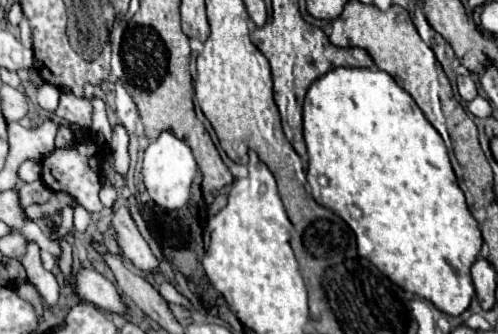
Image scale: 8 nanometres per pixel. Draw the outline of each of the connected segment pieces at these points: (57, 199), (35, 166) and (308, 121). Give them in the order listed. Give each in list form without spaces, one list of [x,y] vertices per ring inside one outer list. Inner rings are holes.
[[[54,191],[52,197],[42,203],[42,205],[30,205],[24,209],[26,217],[29,219],[36,219],[36,217],[52,217],[56,213],[60,213],[60,209],[64,205],[76,205],[76,201],[68,195],[68,193],[60,193],[60,191]]]
[[[26,159],[20,169],[18,169],[18,177],[20,181],[24,183],[32,183],[32,181],[38,181],[40,179],[40,173],[42,173],[42,165],[40,161],[34,161],[34,159]]]
[[[334,67],[328,73],[324,73],[322,77],[318,77],[306,93],[306,99],[304,99],[304,141],[306,141],[308,157],[310,157],[306,177],[308,177],[308,183],[312,187],[312,197],[316,199],[318,205],[332,209],[336,215],[340,215],[352,227],[352,231],[356,235],[356,243],[358,243],[358,255],[372,261],[390,281],[394,281],[402,289],[412,291],[418,297],[432,301],[442,313],[446,313],[446,315],[464,313],[468,309],[472,297],[474,297],[474,283],[470,277],[470,267],[478,259],[478,253],[482,247],[482,235],[480,235],[480,227],[478,227],[476,219],[472,217],[472,213],[466,205],[462,189],[458,187],[456,175],[454,175],[452,165],[450,165],[448,149],[446,149],[440,133],[424,117],[424,113],[420,111],[420,107],[416,105],[412,95],[406,93],[386,71],[380,71],[376,67]]]

